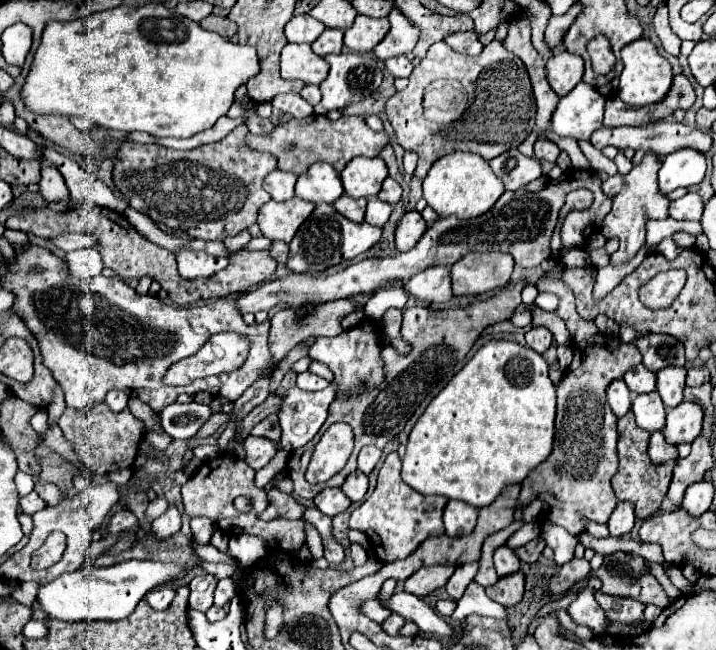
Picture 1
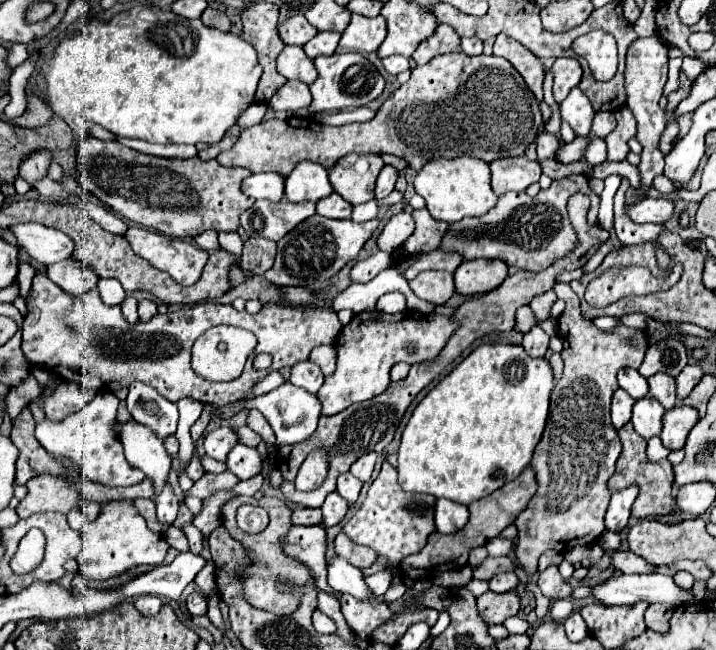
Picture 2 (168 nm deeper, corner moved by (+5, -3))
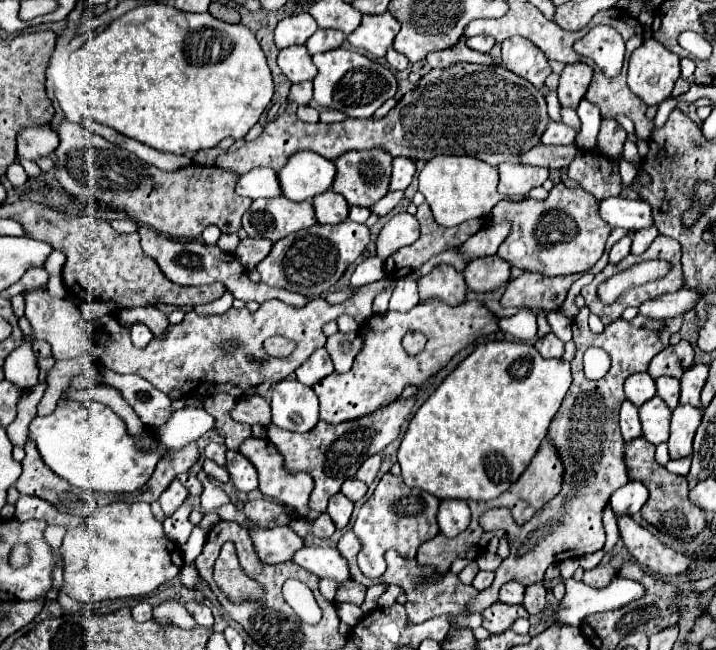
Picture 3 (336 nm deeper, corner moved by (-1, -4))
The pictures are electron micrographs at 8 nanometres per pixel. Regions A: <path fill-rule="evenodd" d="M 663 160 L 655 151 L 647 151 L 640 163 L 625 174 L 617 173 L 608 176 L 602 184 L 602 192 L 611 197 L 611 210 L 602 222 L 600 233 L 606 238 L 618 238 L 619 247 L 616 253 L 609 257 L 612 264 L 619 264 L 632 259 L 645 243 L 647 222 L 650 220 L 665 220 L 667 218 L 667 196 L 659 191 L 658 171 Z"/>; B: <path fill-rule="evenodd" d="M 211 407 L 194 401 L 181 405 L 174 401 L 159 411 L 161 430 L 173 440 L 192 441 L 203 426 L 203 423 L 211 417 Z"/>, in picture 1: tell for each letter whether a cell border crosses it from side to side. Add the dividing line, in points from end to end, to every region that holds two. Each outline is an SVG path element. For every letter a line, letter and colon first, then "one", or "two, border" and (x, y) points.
A: one
B: one

